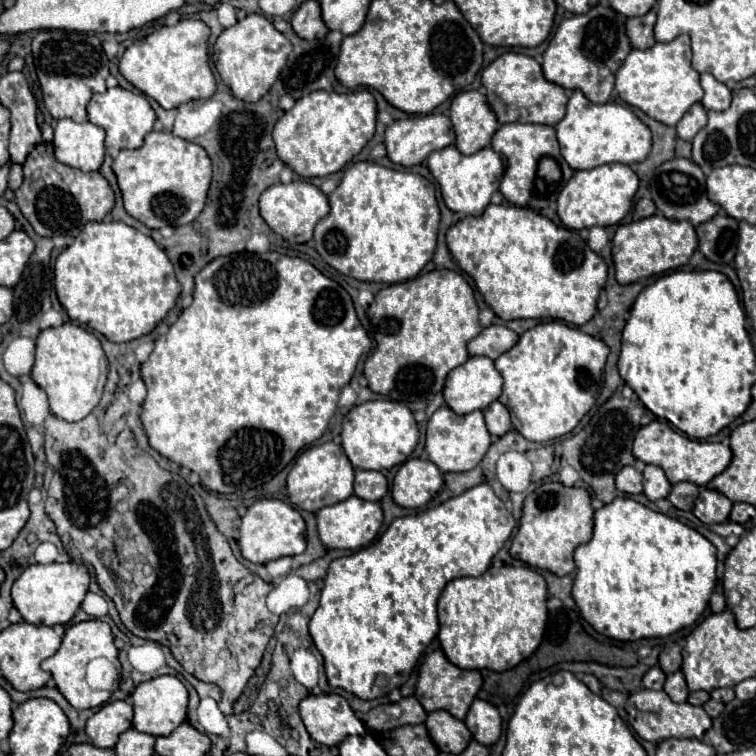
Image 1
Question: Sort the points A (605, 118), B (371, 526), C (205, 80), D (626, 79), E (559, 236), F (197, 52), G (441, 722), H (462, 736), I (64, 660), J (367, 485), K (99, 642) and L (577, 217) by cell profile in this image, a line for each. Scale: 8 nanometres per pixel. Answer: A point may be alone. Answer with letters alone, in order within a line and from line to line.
A
B
C F
D
E
G H
I K
J
L

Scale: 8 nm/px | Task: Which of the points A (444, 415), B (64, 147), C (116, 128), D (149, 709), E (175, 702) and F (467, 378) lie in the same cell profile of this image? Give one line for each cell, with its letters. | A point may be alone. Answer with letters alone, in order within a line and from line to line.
A
B
C
D E
F

